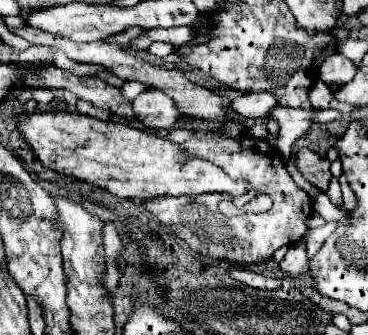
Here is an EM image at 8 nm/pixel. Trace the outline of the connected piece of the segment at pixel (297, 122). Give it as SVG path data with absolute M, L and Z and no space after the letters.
M277 104L269 112L269 118L279 124L279 144L277 144L279 152L283 156L291 156L293 142L297 138L301 138L307 132L307 128L311 126L307 110L295 110L295 108L285 108L285 106Z

